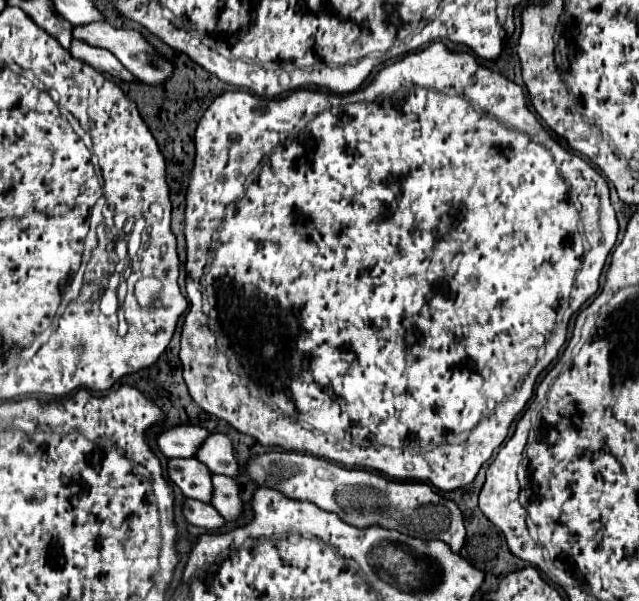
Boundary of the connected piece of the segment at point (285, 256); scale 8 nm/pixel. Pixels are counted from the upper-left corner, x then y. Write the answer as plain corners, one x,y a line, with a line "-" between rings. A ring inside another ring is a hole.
442,41
430,43
426,49
404,55
392,65
386,65
380,69
372,83
368,83
364,89
358,89
354,93
346,95
330,95
326,97
320,91
312,89
298,89
292,91
286,97
280,99
266,99
252,95
248,91
228,91
214,99
214,103
206,109
202,115
194,145
196,145
196,157
194,167
188,181
186,191
186,219
184,219
184,237
186,237
186,299
190,303
182,327
182,339
180,339
180,363
184,369
184,381
188,385
190,397
206,411
216,415
218,419
228,421
234,429
240,433
256,437
264,447
282,447
286,451
304,451
316,457
332,459
336,463
342,463
346,467
366,467
384,473
392,479
416,479
416,481
428,481
440,491
454,491
458,487
470,485
476,479
476,473
480,467
492,457
494,449
500,447
504,437
508,435
510,423
516,419
516,415
524,409
528,399
532,397
532,389
536,383
536,377
556,359
560,347
566,341
566,327
572,317
600,287
600,273
604,269
606,257
612,251
616,237
618,237
618,221
614,207
610,205
608,197
608,183
596,173
594,167
590,167
584,159
580,159
574,153
558,151
556,139
548,135
548,131
540,125
540,121
534,117
534,113
528,109
526,93
520,85
514,81
502,77
496,71
490,71
482,67
470,53
454,53
450,51
-
570,195
576,195
582,203
580,211
576,211
574,201
-
578,221
584,225
584,235
578,231
-
282,355
296,355
296,367
300,371
294,373
294,383
290,381
292,375
288,375
288,369
282,367

